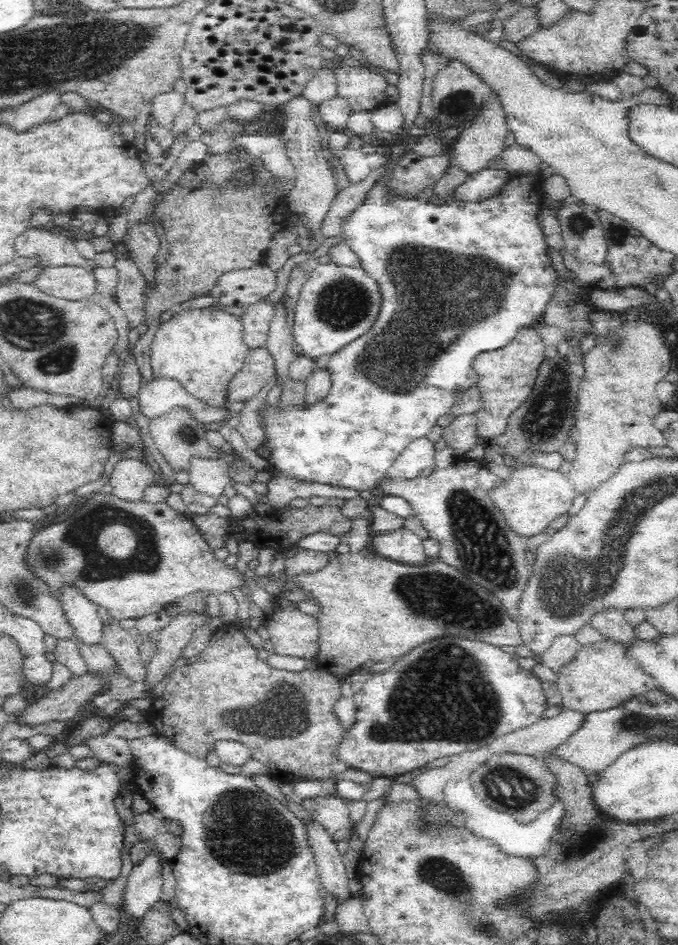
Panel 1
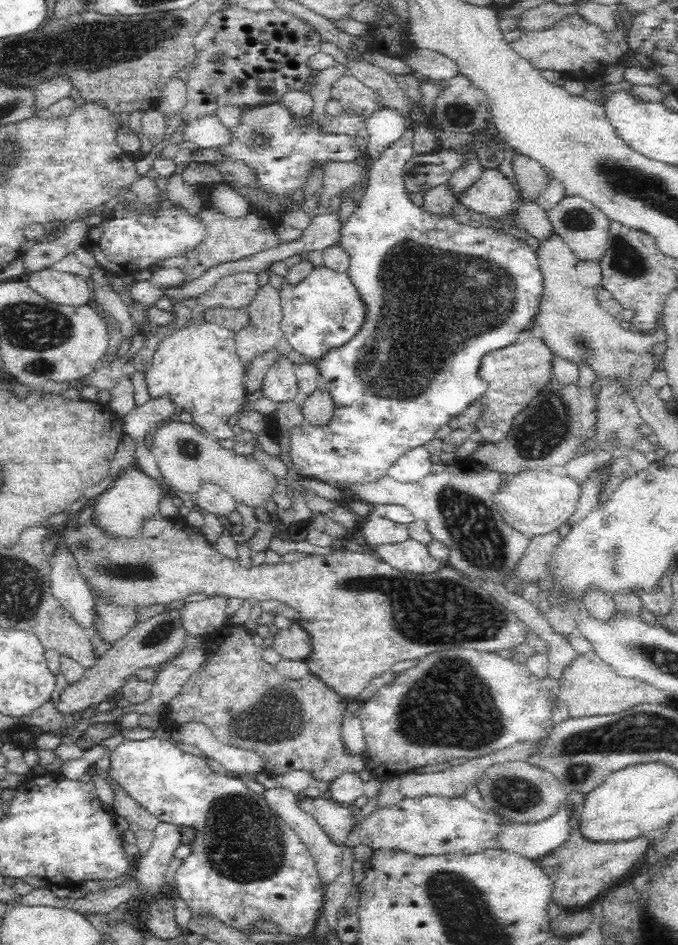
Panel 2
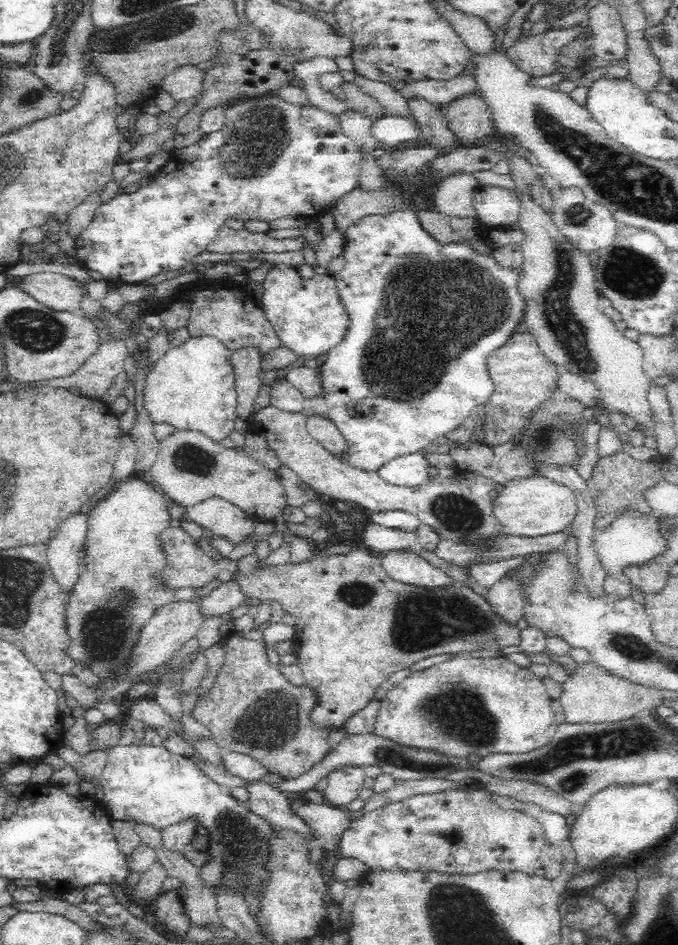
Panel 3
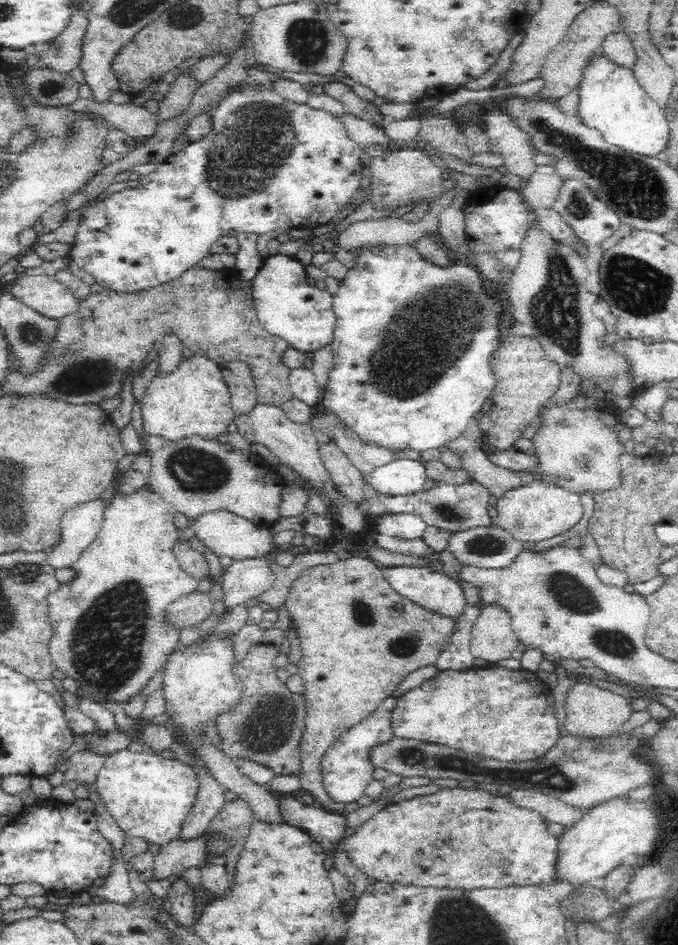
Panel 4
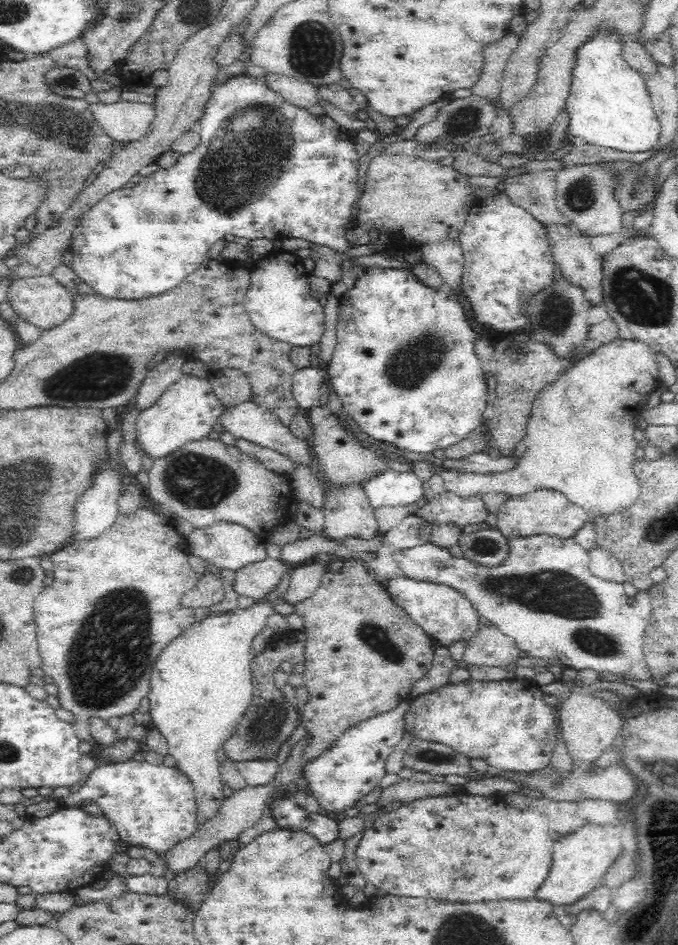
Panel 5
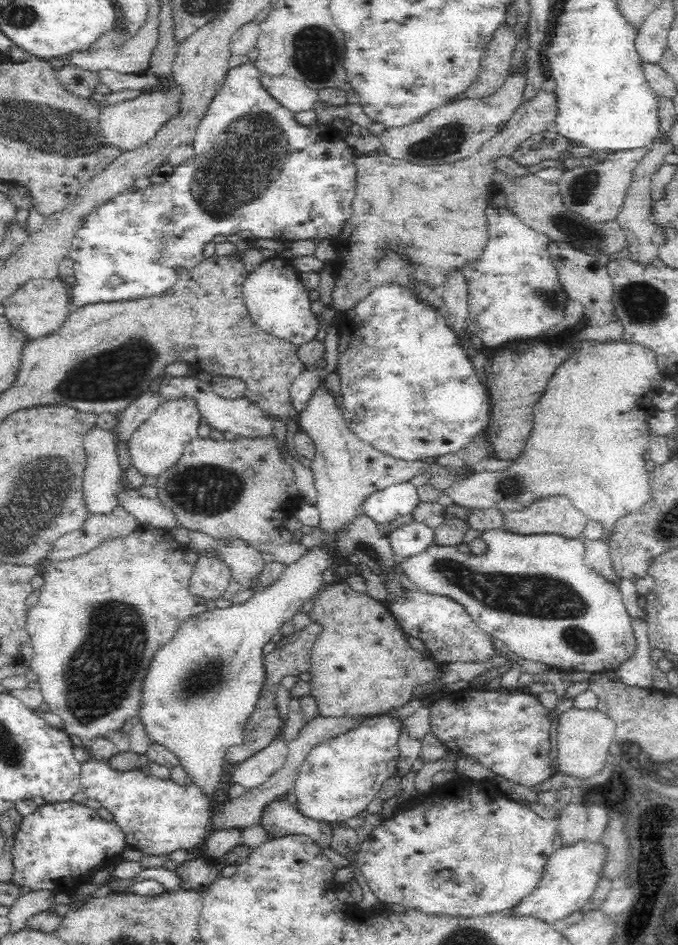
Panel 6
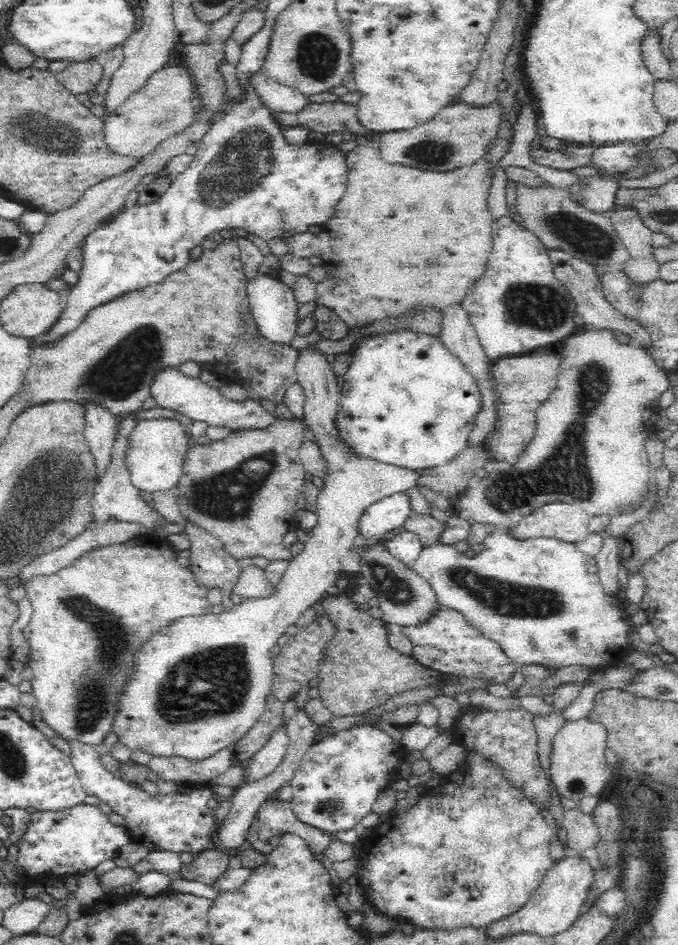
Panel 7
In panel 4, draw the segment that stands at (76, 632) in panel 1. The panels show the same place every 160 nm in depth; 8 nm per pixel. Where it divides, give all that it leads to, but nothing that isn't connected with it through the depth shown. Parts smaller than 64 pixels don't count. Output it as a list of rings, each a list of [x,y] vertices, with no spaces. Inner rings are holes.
[[[102,500],[93,501],[90,503],[80,504],[74,508],[67,510],[60,520],[61,538],[55,545],[52,545],[46,551],[48,562],[52,567],[56,568],[70,568],[76,564],[82,551],[98,536],[100,526],[102,526],[103,510],[106,503]]]

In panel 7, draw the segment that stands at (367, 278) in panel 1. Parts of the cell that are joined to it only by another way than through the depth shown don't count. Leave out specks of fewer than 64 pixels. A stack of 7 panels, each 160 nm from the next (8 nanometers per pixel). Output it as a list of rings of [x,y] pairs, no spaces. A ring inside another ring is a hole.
[[[259,273],[258,276],[252,277],[247,284],[247,297],[249,300],[249,309],[252,313],[255,323],[260,329],[260,333],[266,339],[274,343],[290,345],[292,338],[296,336],[298,330],[298,302],[292,288],[282,284],[278,276],[270,276]]]

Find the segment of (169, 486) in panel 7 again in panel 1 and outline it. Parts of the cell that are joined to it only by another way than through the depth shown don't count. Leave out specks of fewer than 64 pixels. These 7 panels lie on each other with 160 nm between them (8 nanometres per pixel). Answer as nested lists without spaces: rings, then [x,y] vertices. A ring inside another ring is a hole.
[[[210,308],[173,309],[172,318],[160,322],[151,344],[152,374],[176,379],[192,395],[224,409],[225,386],[242,368],[250,348],[243,342],[239,316]]]

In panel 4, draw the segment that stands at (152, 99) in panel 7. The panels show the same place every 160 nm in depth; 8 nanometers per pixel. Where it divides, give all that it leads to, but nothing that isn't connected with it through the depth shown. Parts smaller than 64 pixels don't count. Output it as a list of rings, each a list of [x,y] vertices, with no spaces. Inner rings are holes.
[[[78,97],[67,108],[76,114],[84,112],[102,114],[110,125],[120,127],[136,140],[152,136],[157,129],[157,115],[151,114],[145,107],[136,107],[130,103],[122,105],[110,102],[98,104],[92,99]]]

